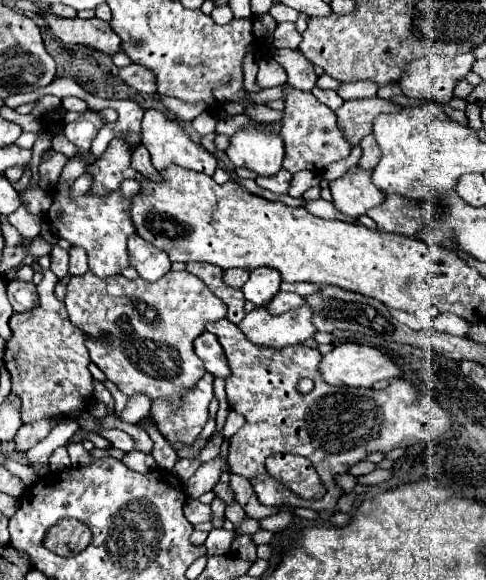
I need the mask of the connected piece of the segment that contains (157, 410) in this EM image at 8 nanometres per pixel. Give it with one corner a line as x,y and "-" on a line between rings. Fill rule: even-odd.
206,373
188,397
184,397
184,409
180,413
170,413
168,405
152,405
150,415
158,421
158,429
168,441
180,441
180,443
194,443
196,435
202,431
202,427
208,421
208,405
214,399
212,391
214,377

